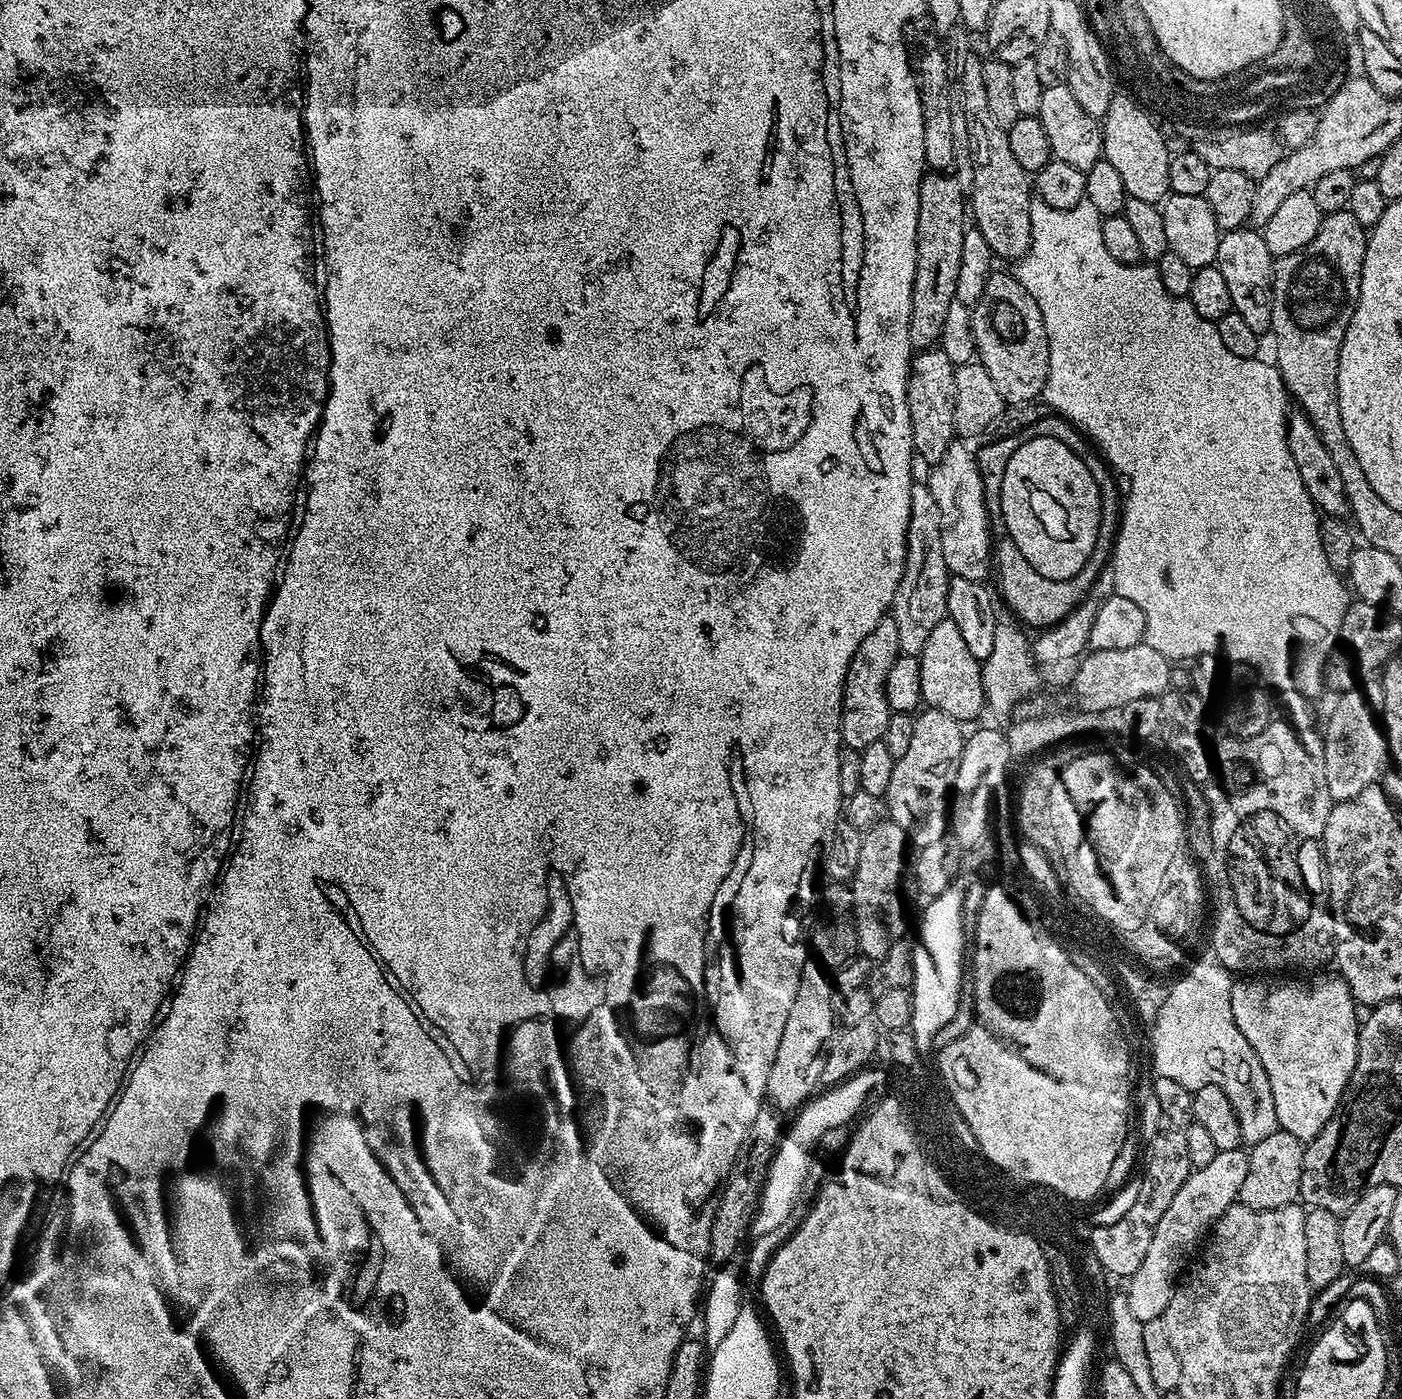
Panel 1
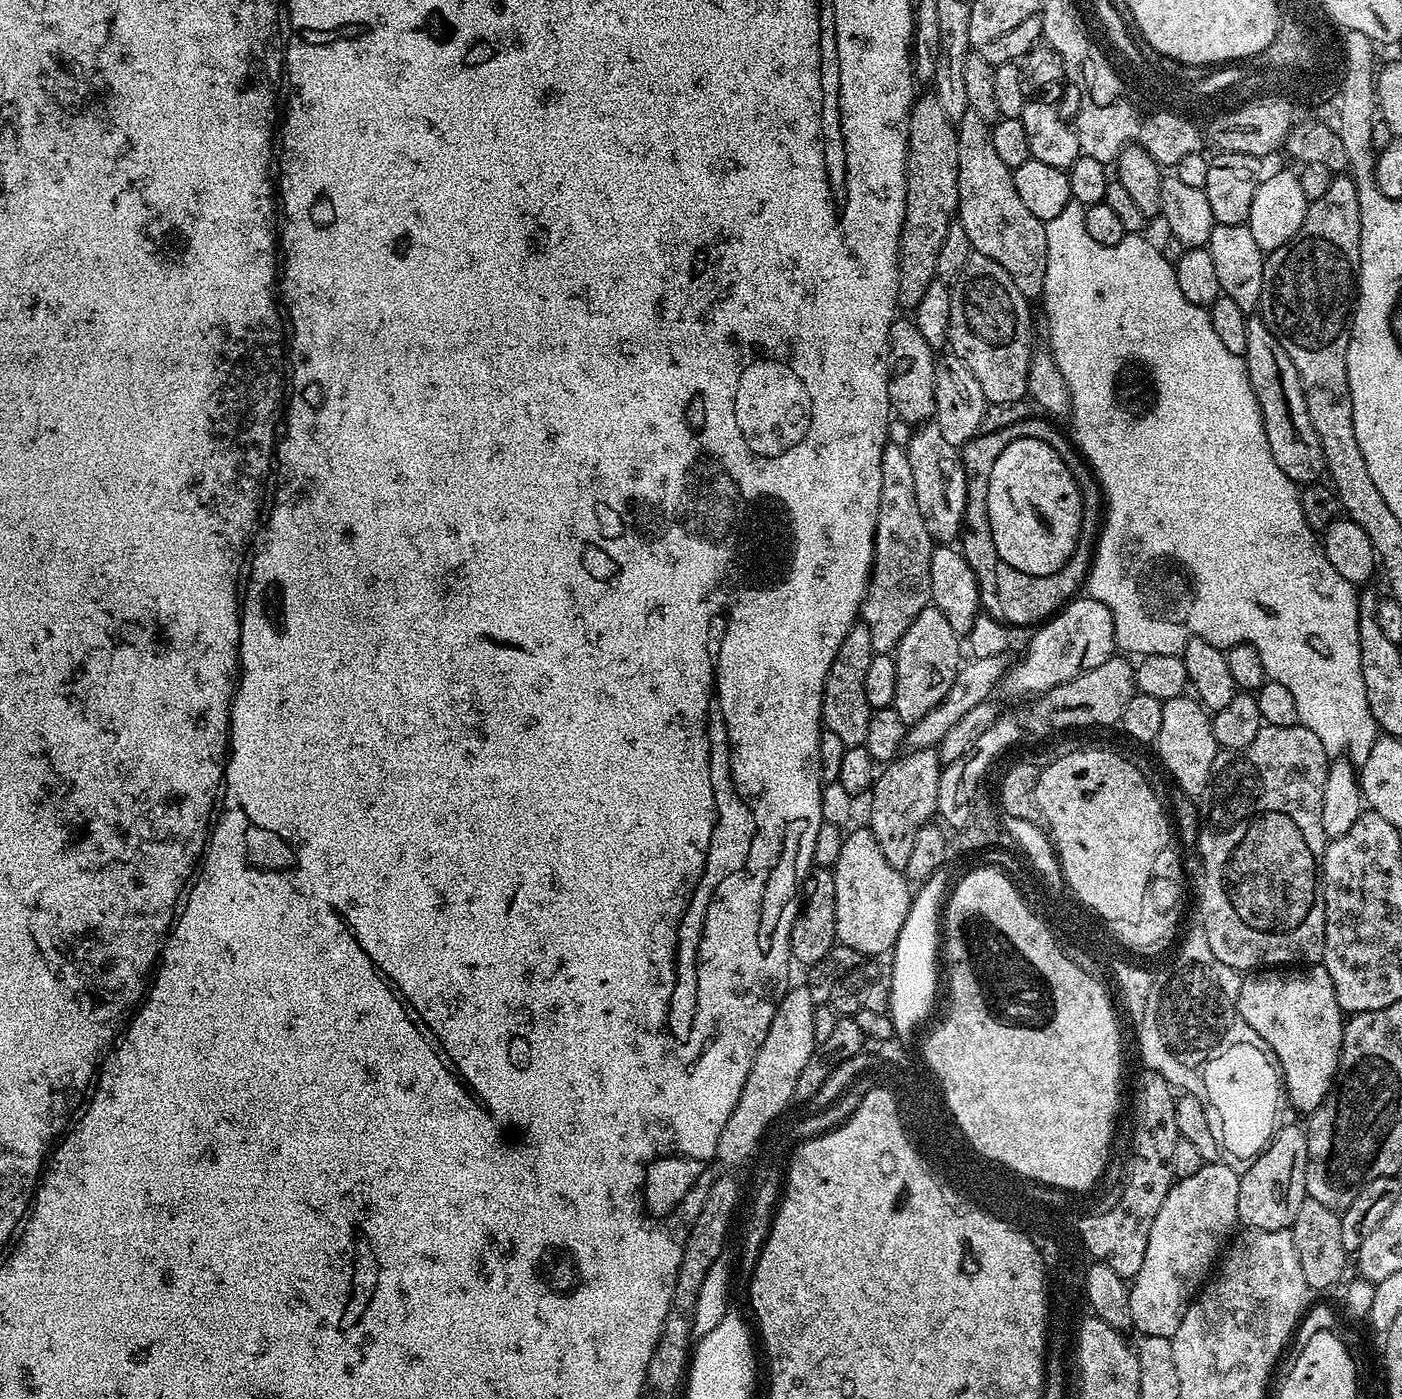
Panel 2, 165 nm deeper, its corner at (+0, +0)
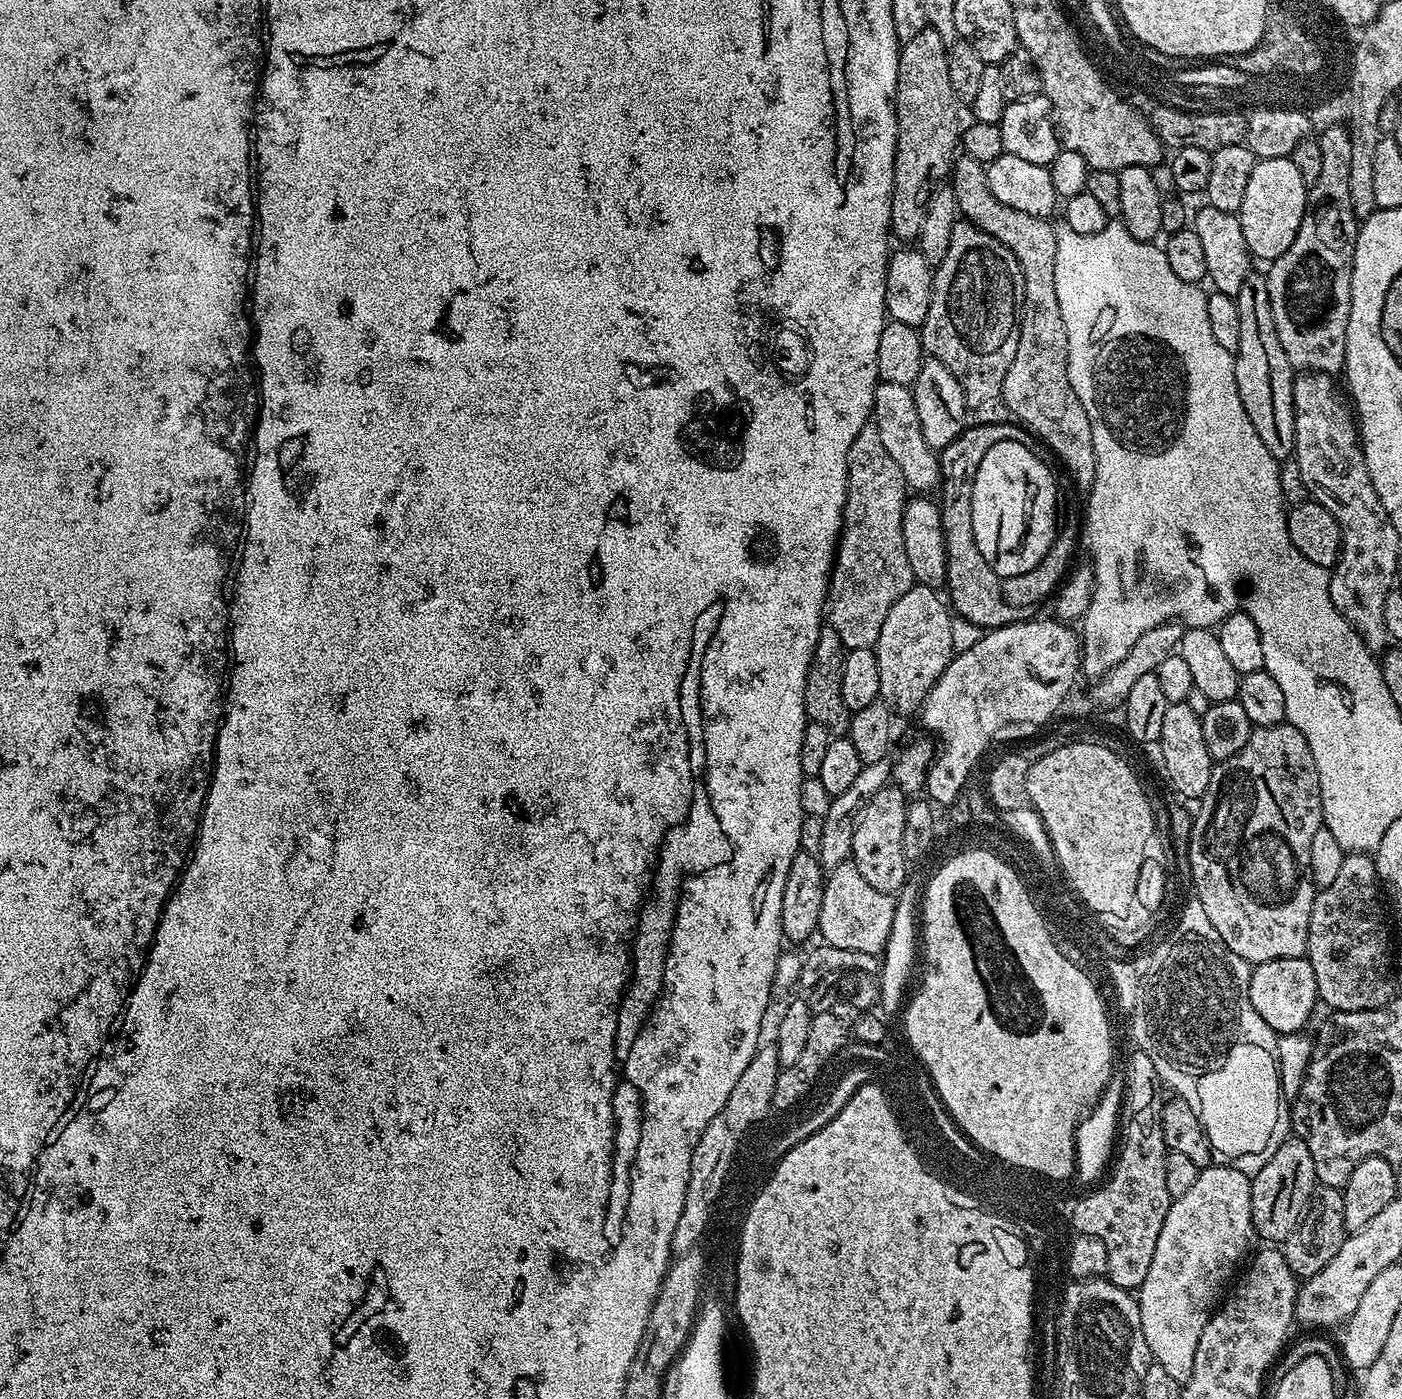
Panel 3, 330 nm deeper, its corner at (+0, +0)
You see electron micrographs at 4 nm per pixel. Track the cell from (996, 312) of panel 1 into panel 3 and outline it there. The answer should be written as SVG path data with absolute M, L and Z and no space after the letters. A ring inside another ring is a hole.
M957 220L946 258L935 265L930 310L918 331L925 353L958 378L969 409L1001 399L1006 370L1018 350L1023 305L1024 279L1018 258L986 230L978 230L969 220Z

